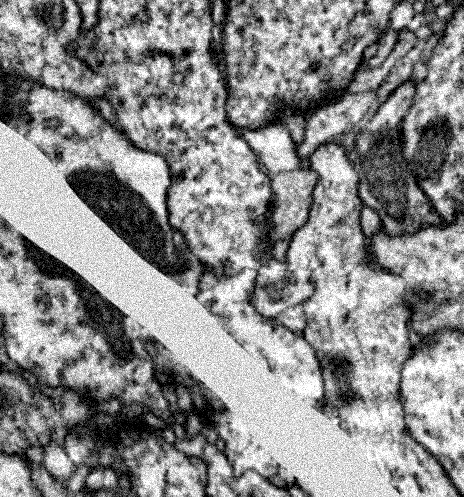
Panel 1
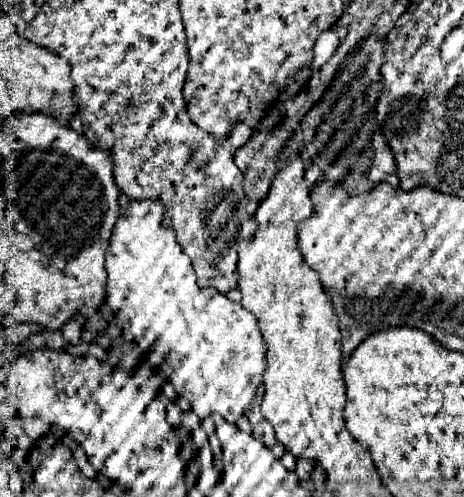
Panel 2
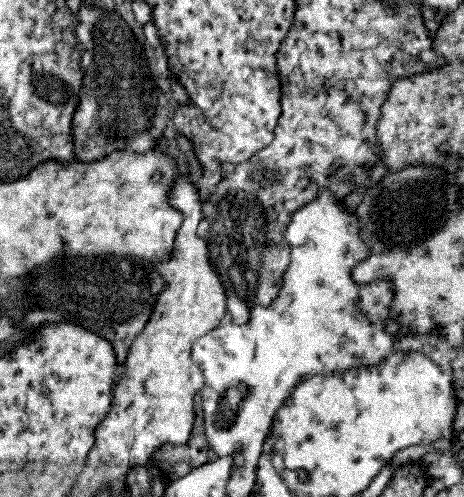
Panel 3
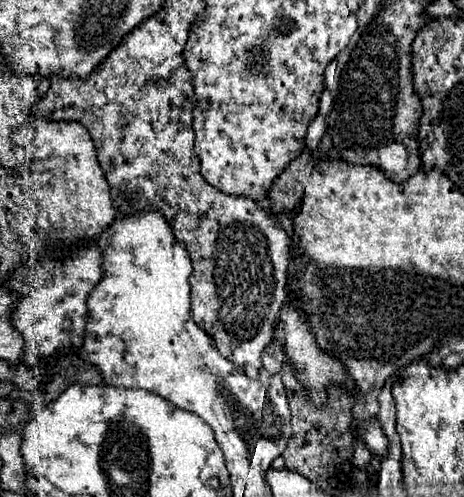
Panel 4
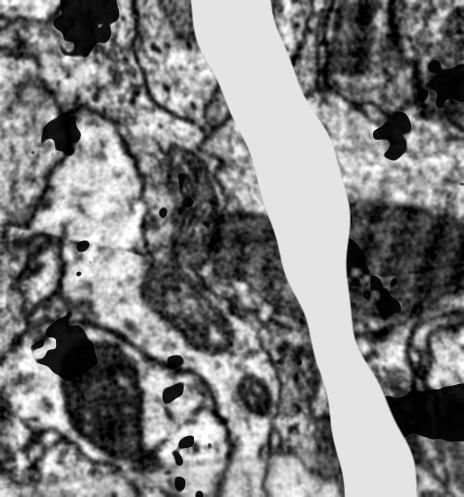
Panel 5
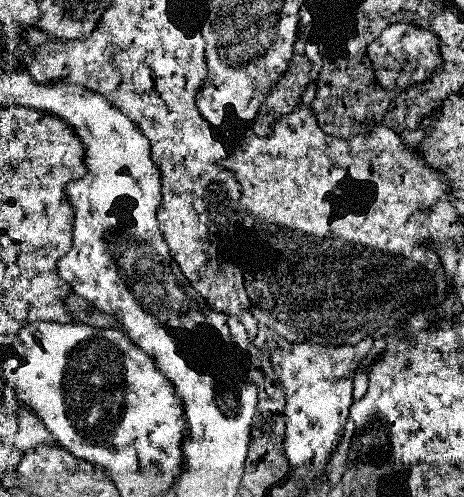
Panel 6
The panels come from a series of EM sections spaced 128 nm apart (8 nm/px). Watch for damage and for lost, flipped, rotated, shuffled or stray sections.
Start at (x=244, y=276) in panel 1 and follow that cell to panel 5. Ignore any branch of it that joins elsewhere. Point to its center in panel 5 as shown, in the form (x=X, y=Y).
(x=122, y=265)

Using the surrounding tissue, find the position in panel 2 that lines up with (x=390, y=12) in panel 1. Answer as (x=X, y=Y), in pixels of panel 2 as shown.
(x=344, y=3)

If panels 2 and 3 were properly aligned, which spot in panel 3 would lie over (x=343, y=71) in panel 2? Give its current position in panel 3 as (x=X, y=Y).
(x=128, y=59)

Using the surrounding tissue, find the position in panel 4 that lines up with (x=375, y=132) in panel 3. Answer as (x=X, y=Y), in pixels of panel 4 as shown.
(x=104, y=172)

